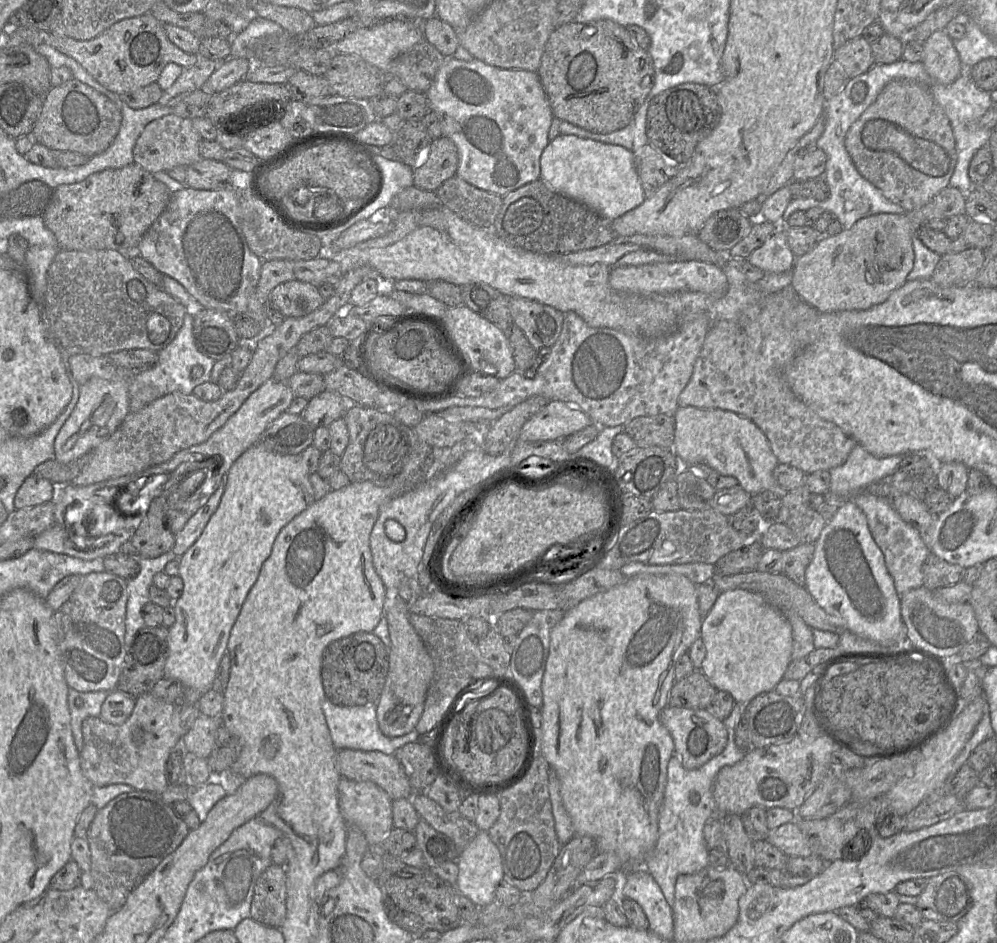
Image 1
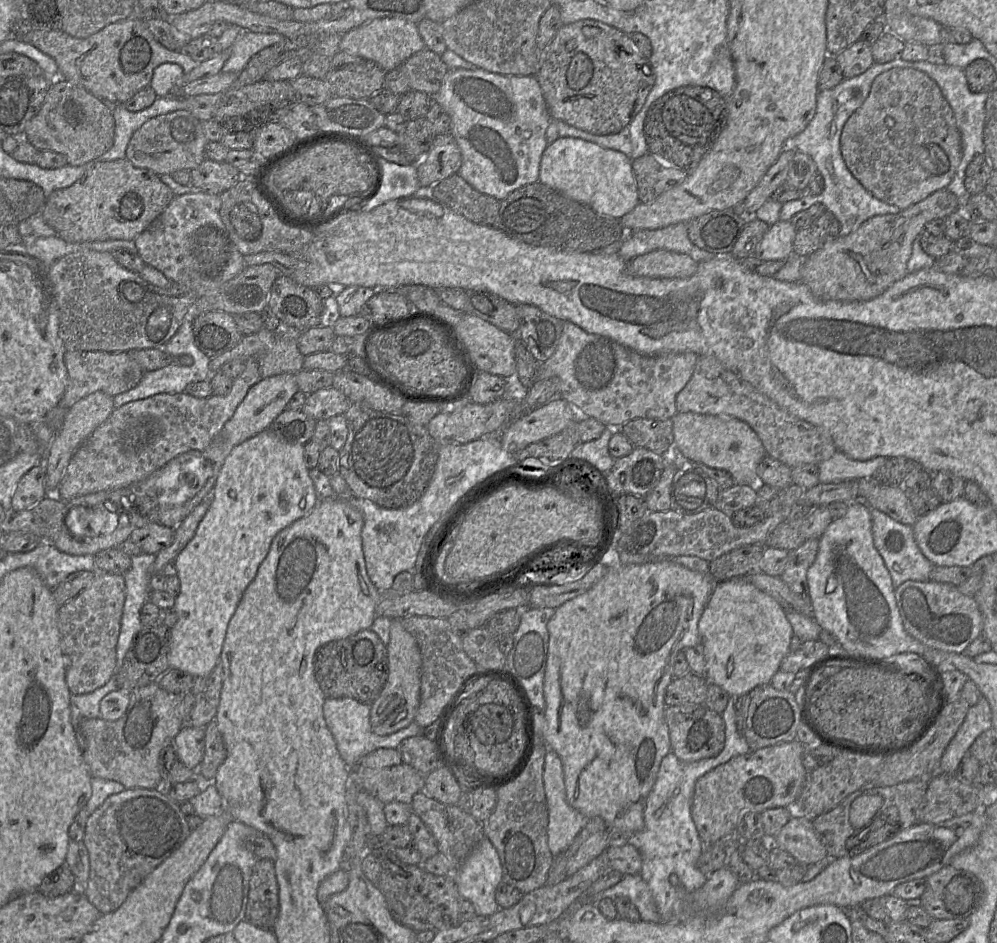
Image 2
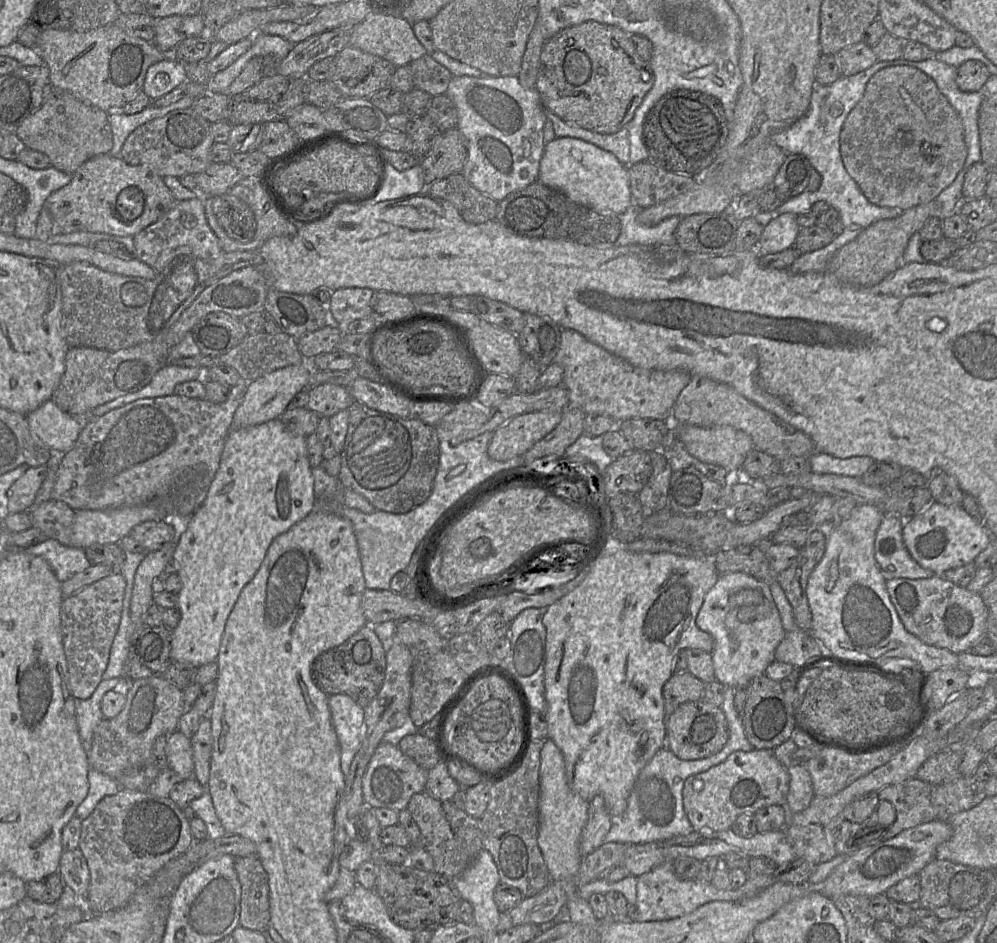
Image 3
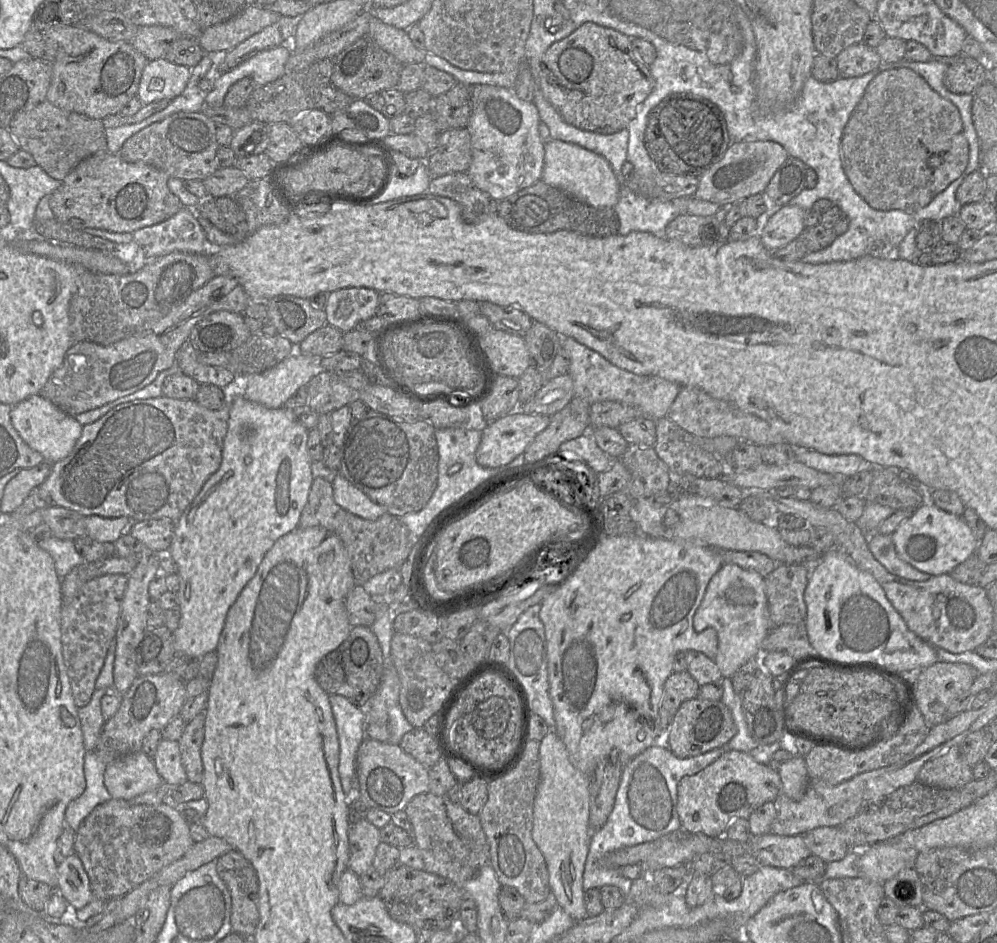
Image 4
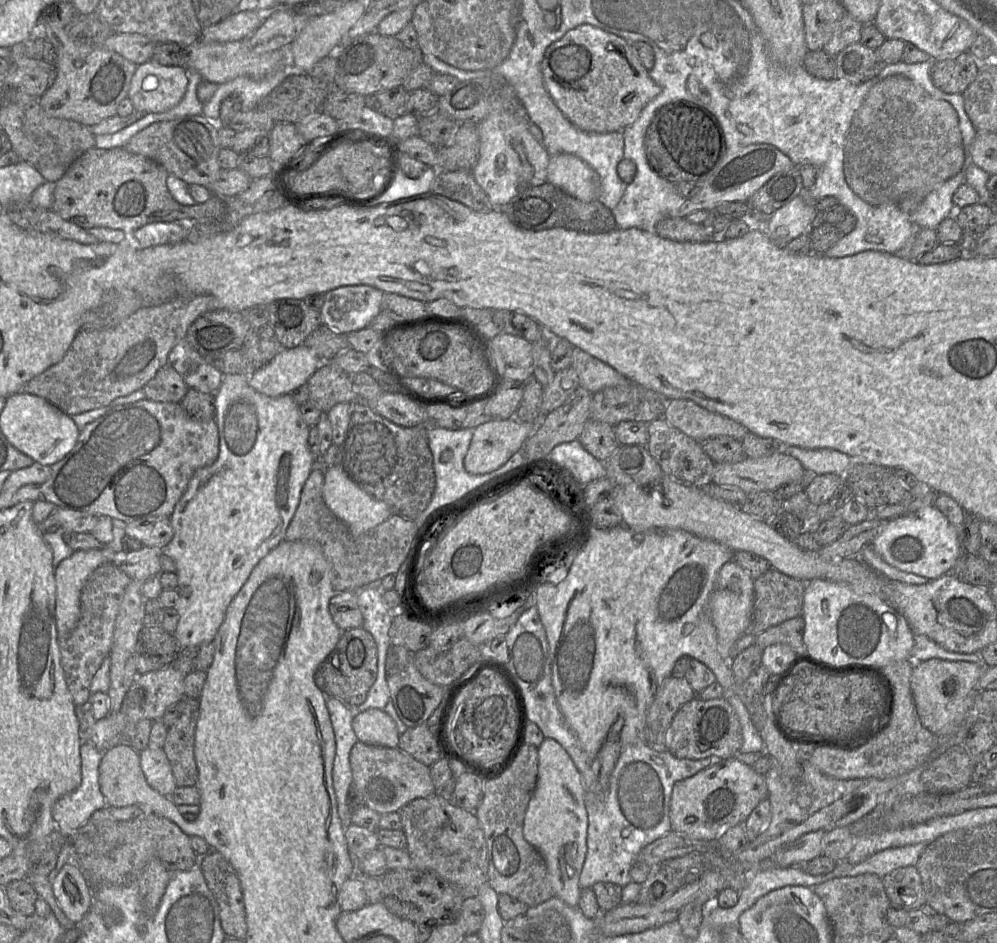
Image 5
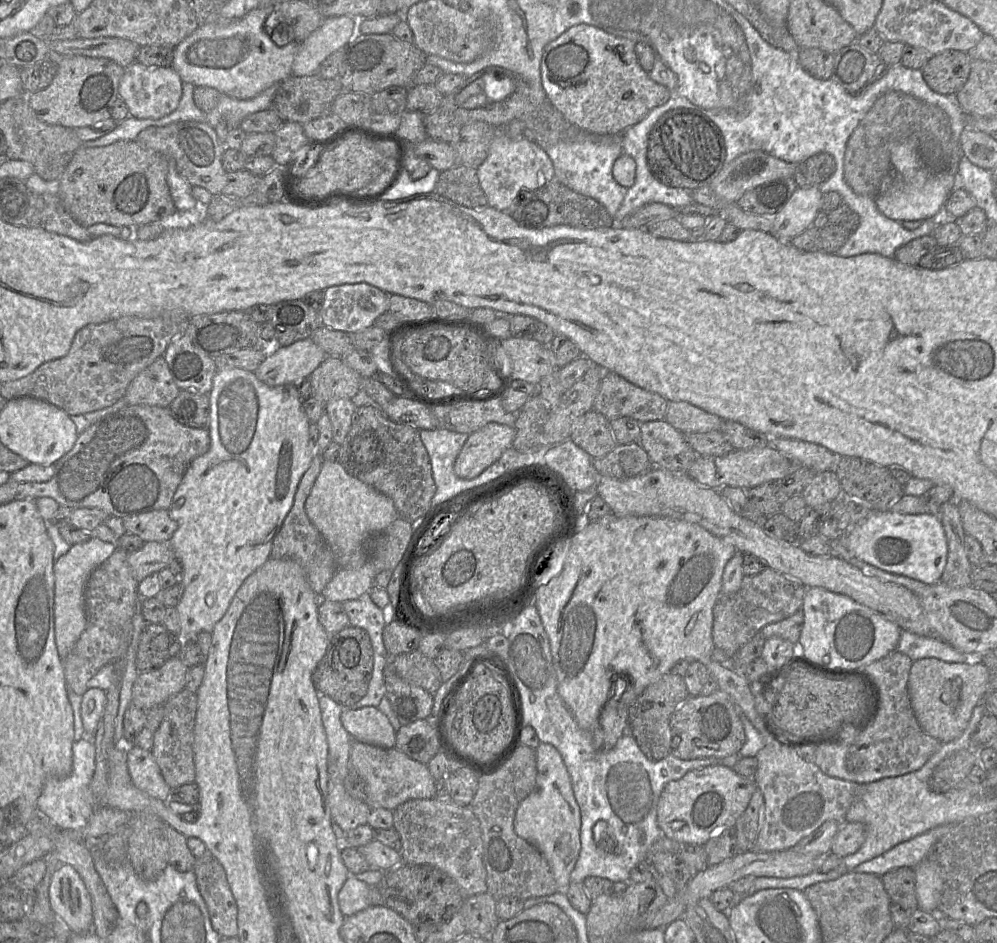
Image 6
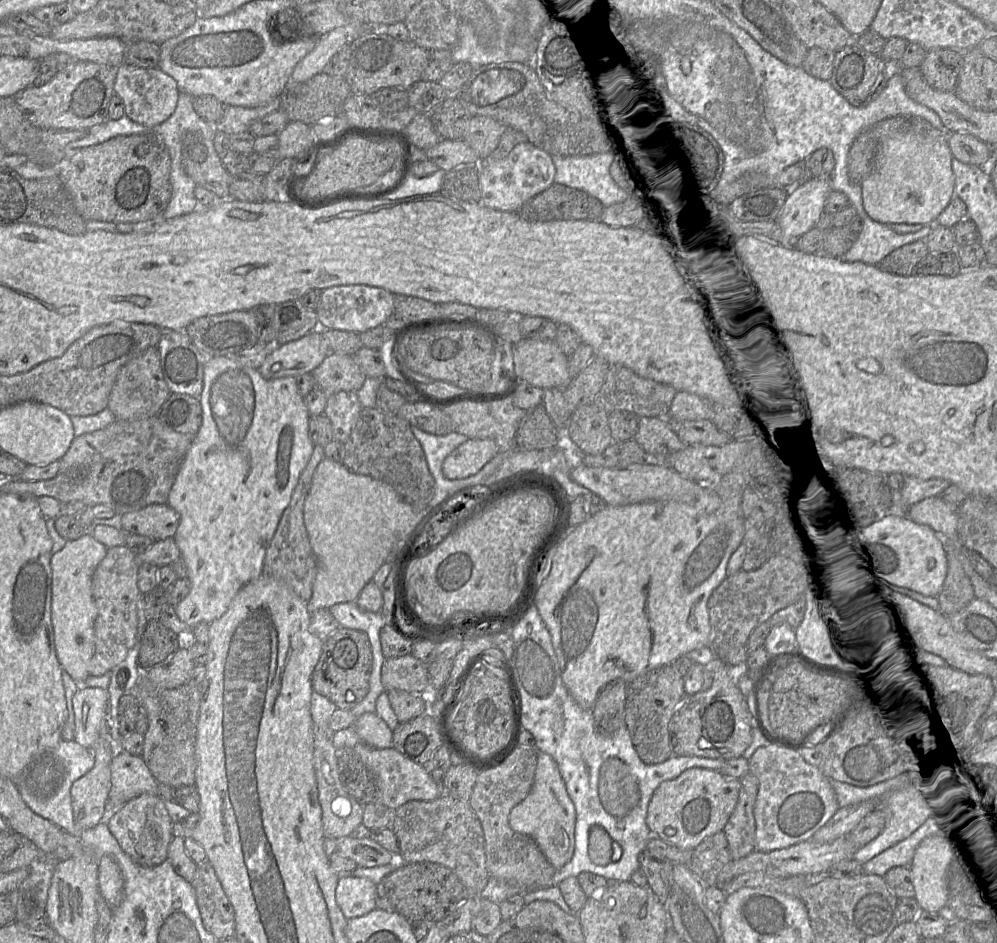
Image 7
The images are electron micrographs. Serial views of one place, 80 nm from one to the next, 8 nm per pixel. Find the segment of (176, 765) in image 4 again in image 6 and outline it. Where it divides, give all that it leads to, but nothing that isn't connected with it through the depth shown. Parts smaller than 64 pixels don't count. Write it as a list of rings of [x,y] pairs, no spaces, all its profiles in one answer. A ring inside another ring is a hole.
[[[127,746],[127,766],[133,784],[151,797],[166,801],[171,788],[166,783],[152,752]]]

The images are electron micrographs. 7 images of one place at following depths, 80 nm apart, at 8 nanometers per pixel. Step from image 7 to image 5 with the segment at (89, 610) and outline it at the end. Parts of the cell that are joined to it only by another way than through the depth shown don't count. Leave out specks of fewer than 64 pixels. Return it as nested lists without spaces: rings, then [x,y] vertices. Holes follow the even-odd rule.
[[[103,545],[98,549],[78,550],[63,559],[54,570],[55,577],[55,618],[57,627],[58,644],[66,640],[80,619],[80,596],[83,586],[91,573],[104,563],[110,562],[115,552],[108,546]]]

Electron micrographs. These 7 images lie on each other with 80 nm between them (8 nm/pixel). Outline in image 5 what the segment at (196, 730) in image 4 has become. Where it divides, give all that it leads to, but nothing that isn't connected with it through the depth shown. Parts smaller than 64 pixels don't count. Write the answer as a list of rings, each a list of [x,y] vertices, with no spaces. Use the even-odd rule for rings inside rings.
[[[185,695],[186,708],[179,719],[168,727],[163,750],[169,760],[177,787],[196,786],[198,769],[194,755],[195,731],[199,718],[199,700]]]

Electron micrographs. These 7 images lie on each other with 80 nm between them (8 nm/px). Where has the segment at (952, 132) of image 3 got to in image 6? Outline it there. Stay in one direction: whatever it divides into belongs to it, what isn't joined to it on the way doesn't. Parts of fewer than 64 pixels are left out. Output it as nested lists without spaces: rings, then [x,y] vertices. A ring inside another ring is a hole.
[[[891,91],[881,95],[851,134],[844,155],[844,181],[857,194],[875,198],[893,185],[894,170],[891,165],[891,147],[900,141],[912,141],[920,151],[922,164],[934,174],[945,170],[951,163],[951,128],[947,115],[937,106],[923,102],[911,95]]]

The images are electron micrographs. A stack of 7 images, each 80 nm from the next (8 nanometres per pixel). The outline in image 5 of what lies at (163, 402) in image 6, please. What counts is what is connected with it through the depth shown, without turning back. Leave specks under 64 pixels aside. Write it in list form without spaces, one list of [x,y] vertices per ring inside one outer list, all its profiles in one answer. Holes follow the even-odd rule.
[[[169,364],[161,367],[143,387],[145,399],[171,403],[180,403],[188,389],[182,377]]]

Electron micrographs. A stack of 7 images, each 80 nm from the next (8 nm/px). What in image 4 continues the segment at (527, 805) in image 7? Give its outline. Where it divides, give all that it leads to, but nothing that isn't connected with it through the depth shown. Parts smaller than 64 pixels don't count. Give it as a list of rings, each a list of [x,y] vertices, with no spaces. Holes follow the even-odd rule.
[[[549,731],[540,741],[539,760],[539,784],[534,800],[532,838],[544,856],[550,891],[558,906],[574,921],[579,921],[587,917],[583,873],[591,837],[590,776],[573,766],[564,743],[555,731]]]

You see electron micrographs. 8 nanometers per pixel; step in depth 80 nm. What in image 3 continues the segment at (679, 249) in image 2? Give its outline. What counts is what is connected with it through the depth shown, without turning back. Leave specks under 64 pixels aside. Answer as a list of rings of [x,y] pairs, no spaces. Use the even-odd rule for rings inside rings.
[[[632,204],[621,214],[621,232],[615,244],[618,246],[641,245],[675,246],[675,231],[683,217],[672,216],[655,226],[644,226],[637,221],[638,212],[643,209]]]

